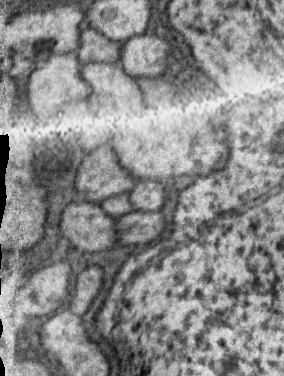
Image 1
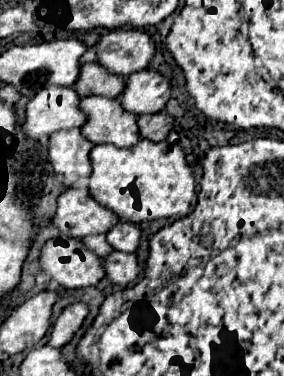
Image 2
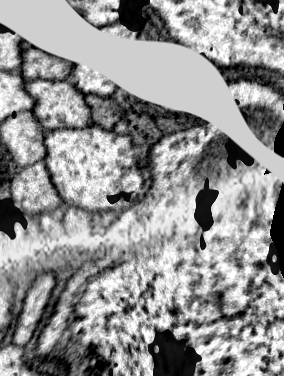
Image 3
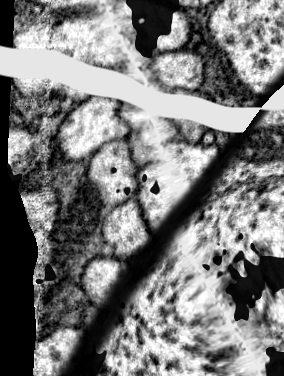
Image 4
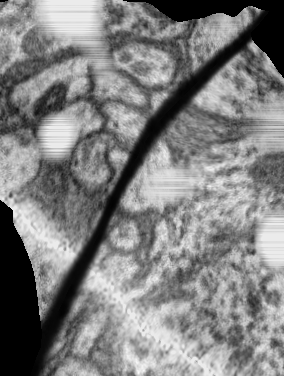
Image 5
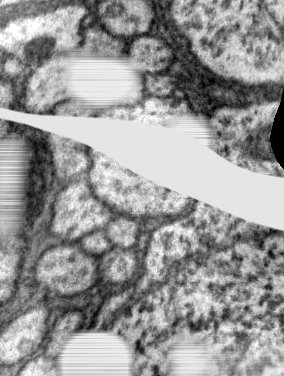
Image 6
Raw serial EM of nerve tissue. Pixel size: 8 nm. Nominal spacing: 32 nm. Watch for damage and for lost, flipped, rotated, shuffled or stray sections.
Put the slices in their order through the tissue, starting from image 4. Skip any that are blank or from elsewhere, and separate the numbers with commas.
4, 3, 1, 6, 2, 5

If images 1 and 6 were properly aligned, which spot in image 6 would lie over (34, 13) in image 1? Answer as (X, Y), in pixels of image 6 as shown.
(26, 17)

